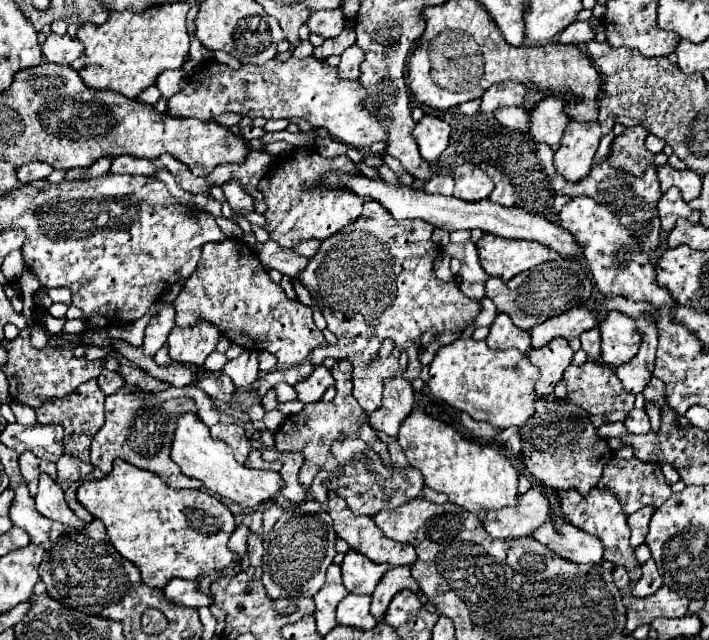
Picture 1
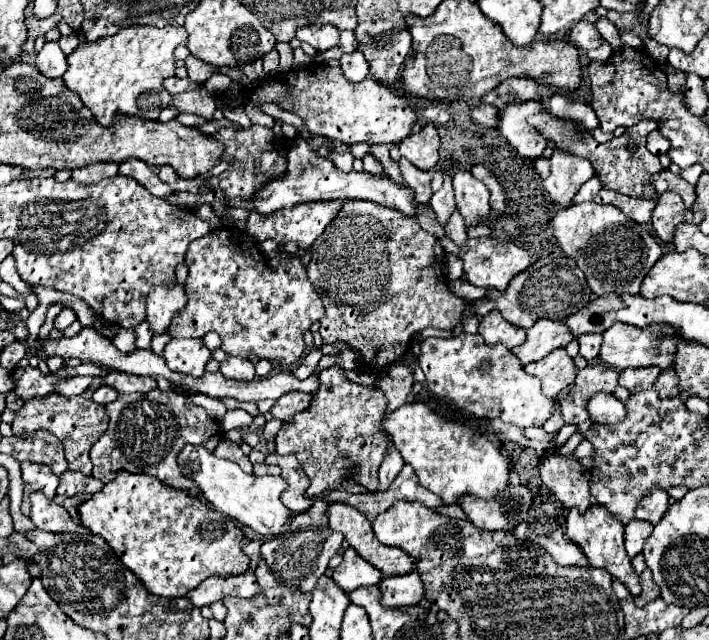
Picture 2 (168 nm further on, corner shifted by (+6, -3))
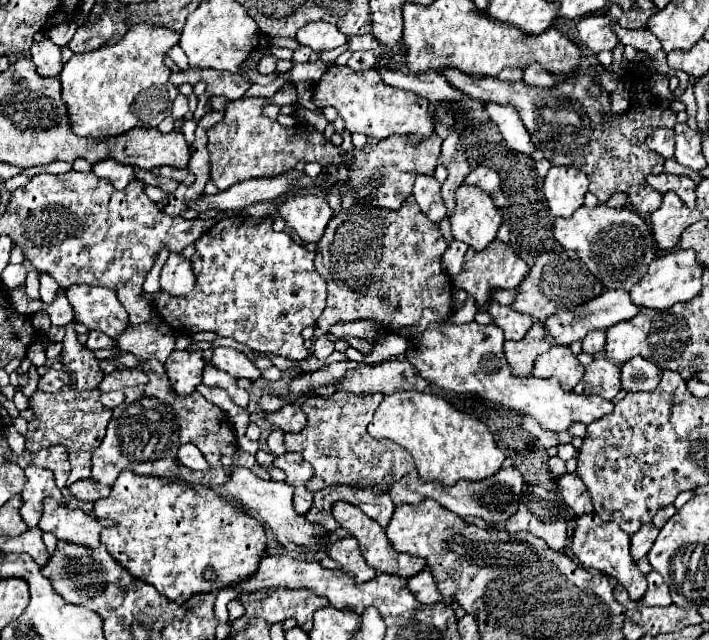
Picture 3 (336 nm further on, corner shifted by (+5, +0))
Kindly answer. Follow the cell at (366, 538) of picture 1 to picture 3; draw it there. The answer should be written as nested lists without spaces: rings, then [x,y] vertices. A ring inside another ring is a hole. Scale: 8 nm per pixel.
[[[335,502],[333,504],[333,516],[335,520],[339,522],[341,528],[349,530],[349,534],[353,538],[357,538],[359,542],[359,548],[363,552],[363,558],[371,564],[371,568],[375,568],[377,572],[387,572],[387,574],[397,574],[397,576],[403,576],[403,578],[409,578],[409,576],[415,576],[419,574],[423,568],[425,568],[425,560],[419,558],[419,556],[411,556],[411,554],[403,554],[403,552],[397,552],[387,536],[385,536],[385,530],[371,518],[367,518],[357,506],[349,504],[349,502]]]

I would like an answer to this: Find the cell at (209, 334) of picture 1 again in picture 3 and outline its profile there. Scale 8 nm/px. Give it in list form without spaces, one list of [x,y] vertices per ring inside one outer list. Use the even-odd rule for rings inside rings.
[[[201,350],[171,352],[171,356],[165,362],[165,372],[171,382],[171,390],[179,396],[189,396],[197,388],[197,384],[201,384],[203,368],[205,362]]]

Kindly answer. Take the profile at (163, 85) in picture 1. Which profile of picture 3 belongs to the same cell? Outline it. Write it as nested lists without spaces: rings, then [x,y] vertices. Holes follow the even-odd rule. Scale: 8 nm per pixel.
[[[259,56],[247,58],[245,64],[241,64],[239,72],[235,72],[235,74],[233,72],[217,72],[217,70],[209,70],[209,68],[205,68],[205,70],[203,68],[189,68],[183,72],[171,72],[171,82],[175,86],[179,86],[185,82],[197,84],[199,80],[205,80],[211,96],[221,94],[227,100],[239,100],[253,84],[269,84],[277,78],[275,72],[269,76],[259,74],[257,64],[259,64]]]

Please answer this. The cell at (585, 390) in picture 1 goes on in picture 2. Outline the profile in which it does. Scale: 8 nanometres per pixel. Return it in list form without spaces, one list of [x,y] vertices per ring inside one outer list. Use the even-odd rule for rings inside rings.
[[[588,365],[578,371],[574,383],[562,390],[556,399],[566,424],[580,424],[588,420],[588,399],[596,393],[614,393],[618,387],[618,373],[608,365]]]

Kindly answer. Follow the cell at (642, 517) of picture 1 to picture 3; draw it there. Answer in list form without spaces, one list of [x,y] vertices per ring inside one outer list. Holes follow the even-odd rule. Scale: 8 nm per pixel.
[[[643,524],[641,530],[631,538],[631,556],[635,558],[635,562],[643,556],[647,556],[647,552],[651,550],[655,538],[659,534],[659,528],[653,524]]]

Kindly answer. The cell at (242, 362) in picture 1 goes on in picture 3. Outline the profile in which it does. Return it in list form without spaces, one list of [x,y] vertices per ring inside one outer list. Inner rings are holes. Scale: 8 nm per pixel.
[[[215,348],[211,364],[223,372],[227,372],[233,378],[247,378],[247,380],[257,380],[261,372],[257,366],[239,350],[233,348]]]

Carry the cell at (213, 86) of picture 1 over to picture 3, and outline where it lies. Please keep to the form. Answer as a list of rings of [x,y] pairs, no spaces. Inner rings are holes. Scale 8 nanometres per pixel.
[[[329,66],[313,90],[315,106],[333,106],[345,120],[345,128],[353,134],[375,136],[377,140],[389,136],[411,136],[415,144],[435,132],[435,116],[429,110],[429,100],[401,88],[387,86],[377,70],[353,72],[347,66]]]

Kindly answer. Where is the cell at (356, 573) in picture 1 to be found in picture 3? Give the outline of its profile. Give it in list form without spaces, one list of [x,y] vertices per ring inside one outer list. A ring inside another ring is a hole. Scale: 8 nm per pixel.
[[[353,536],[343,538],[343,540],[337,540],[329,548],[329,556],[341,564],[341,570],[343,572],[353,574],[357,582],[367,582],[367,580],[371,580],[371,578],[377,576],[377,572],[361,556],[359,544],[357,544],[357,540]]]

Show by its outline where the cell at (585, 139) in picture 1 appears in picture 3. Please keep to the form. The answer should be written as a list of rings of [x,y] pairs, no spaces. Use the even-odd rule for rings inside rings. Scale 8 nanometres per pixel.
[[[553,166],[543,182],[543,194],[553,216],[569,218],[577,208],[583,206],[589,180],[577,168]]]

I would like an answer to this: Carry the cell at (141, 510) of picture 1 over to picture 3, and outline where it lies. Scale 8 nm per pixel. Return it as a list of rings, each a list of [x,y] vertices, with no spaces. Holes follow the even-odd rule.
[[[129,470],[121,472],[107,498],[97,500],[93,514],[97,518],[115,520],[113,528],[101,532],[101,542],[107,552],[123,564],[133,578],[155,586],[157,592],[179,606],[195,594],[223,590],[249,580],[257,572],[267,548],[267,534],[261,522],[243,512],[235,502],[225,500],[215,490],[197,484],[181,484],[177,480],[161,480],[155,476],[137,476]]]

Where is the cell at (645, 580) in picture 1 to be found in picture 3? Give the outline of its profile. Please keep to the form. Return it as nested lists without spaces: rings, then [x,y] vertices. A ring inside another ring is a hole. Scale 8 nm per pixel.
[[[657,572],[647,574],[647,582],[649,582],[649,588],[641,600],[645,606],[671,606],[673,604],[669,586],[665,584],[661,574],[657,574]]]

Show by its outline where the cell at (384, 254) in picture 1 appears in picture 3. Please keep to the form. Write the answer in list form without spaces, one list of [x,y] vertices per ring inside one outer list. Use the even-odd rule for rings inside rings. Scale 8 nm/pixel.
[[[405,202],[397,212],[385,208],[365,208],[353,204],[347,212],[341,212],[331,218],[323,238],[317,244],[317,262],[315,270],[327,282],[327,306],[317,320],[317,326],[323,334],[337,322],[349,322],[359,318],[369,318],[381,326],[397,332],[403,326],[419,324],[421,312],[425,308],[439,308],[441,314],[451,312],[451,284],[447,274],[441,268],[441,256],[447,250],[447,242],[439,232],[439,226],[433,224],[415,202]]]

